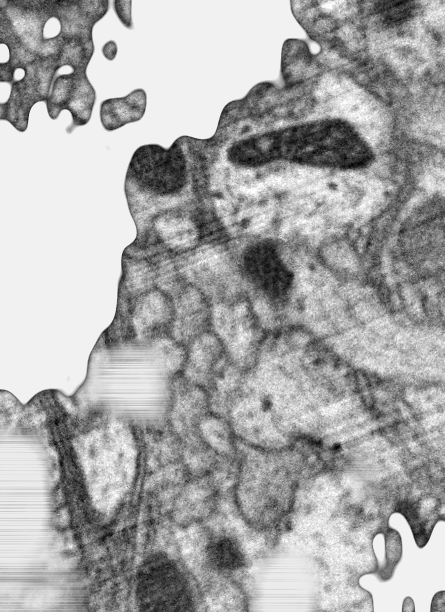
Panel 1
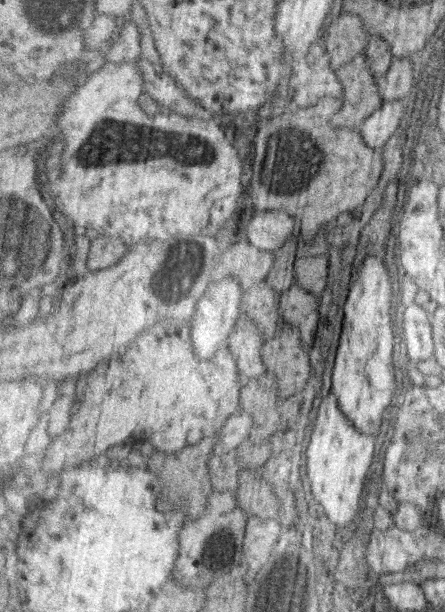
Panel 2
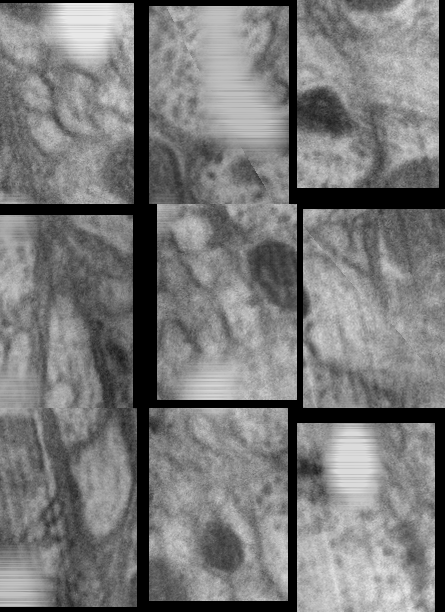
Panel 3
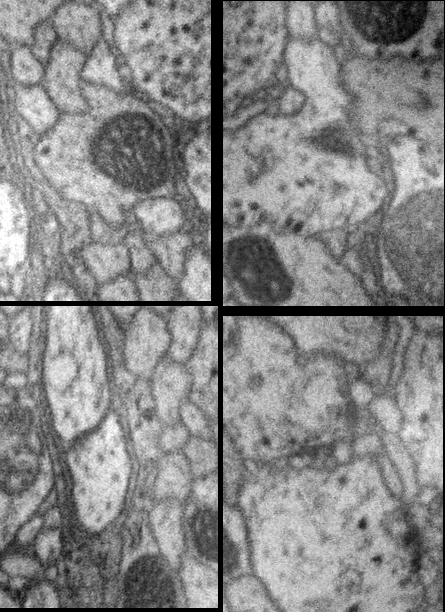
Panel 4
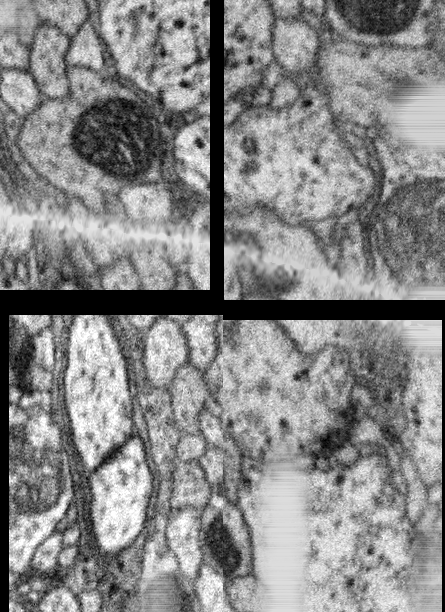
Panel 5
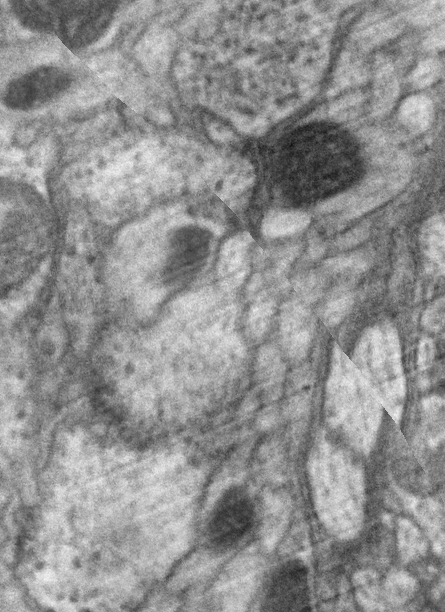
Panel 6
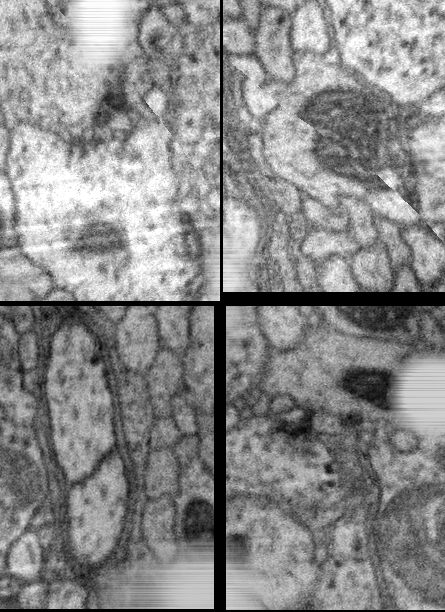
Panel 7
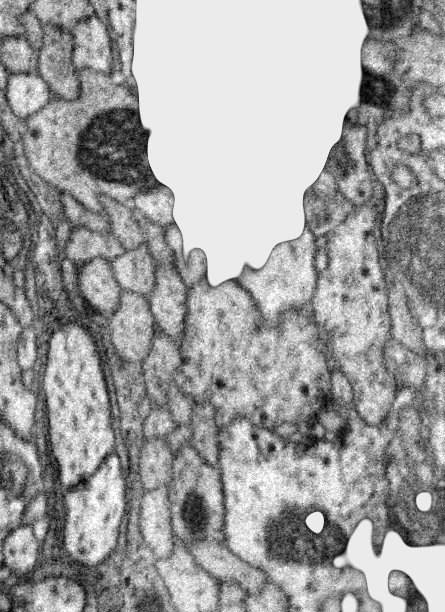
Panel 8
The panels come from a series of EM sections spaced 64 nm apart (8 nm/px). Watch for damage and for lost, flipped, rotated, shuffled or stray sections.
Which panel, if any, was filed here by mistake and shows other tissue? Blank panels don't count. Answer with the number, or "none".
none

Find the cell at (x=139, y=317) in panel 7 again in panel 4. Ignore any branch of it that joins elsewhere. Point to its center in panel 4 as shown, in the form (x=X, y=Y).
(x=147, y=338)

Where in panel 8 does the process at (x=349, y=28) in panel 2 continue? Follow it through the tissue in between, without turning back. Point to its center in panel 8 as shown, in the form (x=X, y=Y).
(x=62, y=7)

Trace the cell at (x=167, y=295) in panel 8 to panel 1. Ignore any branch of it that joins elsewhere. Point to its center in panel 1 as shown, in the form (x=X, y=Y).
(x=205, y=350)

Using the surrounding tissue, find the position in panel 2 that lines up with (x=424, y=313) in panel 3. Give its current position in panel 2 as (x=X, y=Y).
(x=16, y=322)

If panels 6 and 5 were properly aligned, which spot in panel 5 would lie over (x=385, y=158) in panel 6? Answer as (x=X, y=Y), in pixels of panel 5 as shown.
(x=44, y=131)

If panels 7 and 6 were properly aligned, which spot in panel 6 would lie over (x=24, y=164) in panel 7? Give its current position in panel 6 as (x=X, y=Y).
(x=196, y=457)

